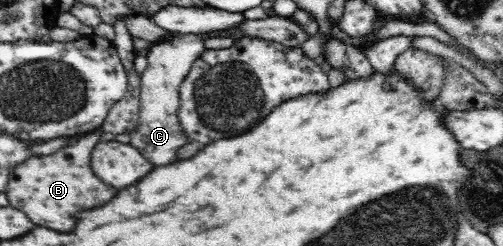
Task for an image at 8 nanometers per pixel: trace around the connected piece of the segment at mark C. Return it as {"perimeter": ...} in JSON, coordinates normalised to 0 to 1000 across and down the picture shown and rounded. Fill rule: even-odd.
{"perimeter":[[[344,134],[322,159],[298,175],[276,150],[262,150],[266,199],[292,191],[290,240],[294,272],[278,309],[278,459],[276,504],[258,545],[258,589],[278,610],[278,622],[306,671],[334,671],[346,663],[354,606],[374,581],[370,545],[356,504],[356,370],[360,337],[380,289],[382,256],[400,228],[410,199],[410,167],[419,150],[406,134]]]}

